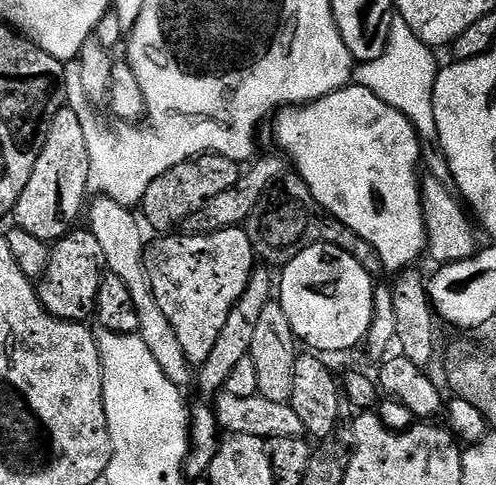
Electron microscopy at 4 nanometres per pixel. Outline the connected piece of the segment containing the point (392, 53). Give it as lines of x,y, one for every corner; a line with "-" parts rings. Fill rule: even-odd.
398,17
392,18
389,29
389,41
385,45
385,53
377,57
377,61
358,64
354,69
354,82
358,86
369,89
369,93
377,93
385,105
393,105
397,113
405,113
405,117
413,125
419,135
420,144
426,145
421,151
421,163
427,175
437,177
441,185
454,188
455,178
451,172
445,153
439,148
437,133
437,117
433,117
433,89
435,78
439,76
440,64
435,64
436,52
423,43
409,25
-
427,143
431,147
427,147

